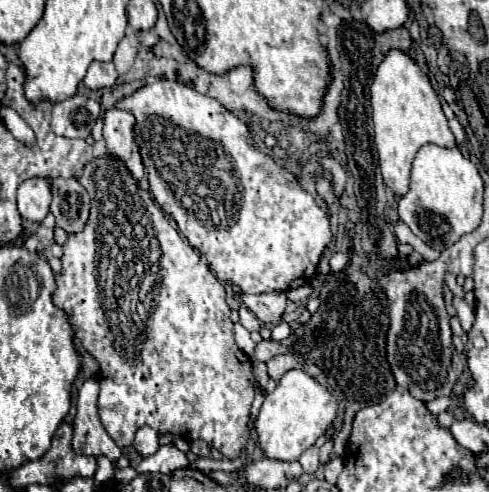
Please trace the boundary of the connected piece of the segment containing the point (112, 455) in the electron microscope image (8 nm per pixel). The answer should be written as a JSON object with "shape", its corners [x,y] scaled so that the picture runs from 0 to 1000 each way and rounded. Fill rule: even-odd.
{"shape":[[[172,772],[160,793],[145,904],[151,919],[164,925],[217,927],[225,935],[237,935],[249,923],[204,862],[196,772]]]}

